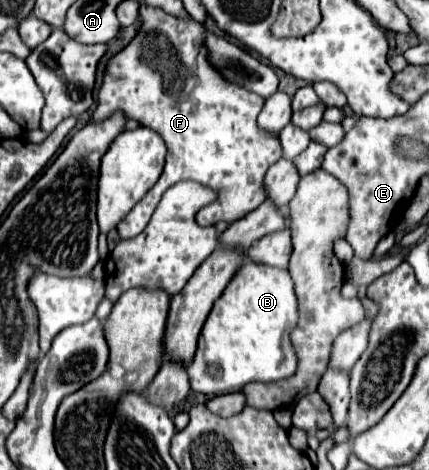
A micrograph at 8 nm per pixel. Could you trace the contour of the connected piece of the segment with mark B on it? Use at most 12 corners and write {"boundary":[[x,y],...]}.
{"boundary":[[243,263],[215,301],[191,389],[295,371],[289,271]]}

